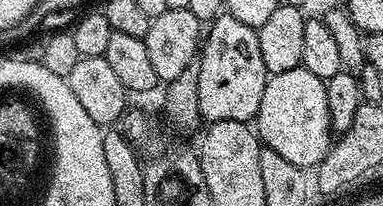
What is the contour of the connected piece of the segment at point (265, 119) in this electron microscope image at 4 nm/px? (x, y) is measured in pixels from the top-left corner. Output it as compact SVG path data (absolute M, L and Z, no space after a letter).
M304 67L270 76L264 86L264 98L260 98L256 131L265 147L276 150L292 162L292 166L303 170L317 169L318 163L330 153L332 143L326 81L316 78L312 70Z

